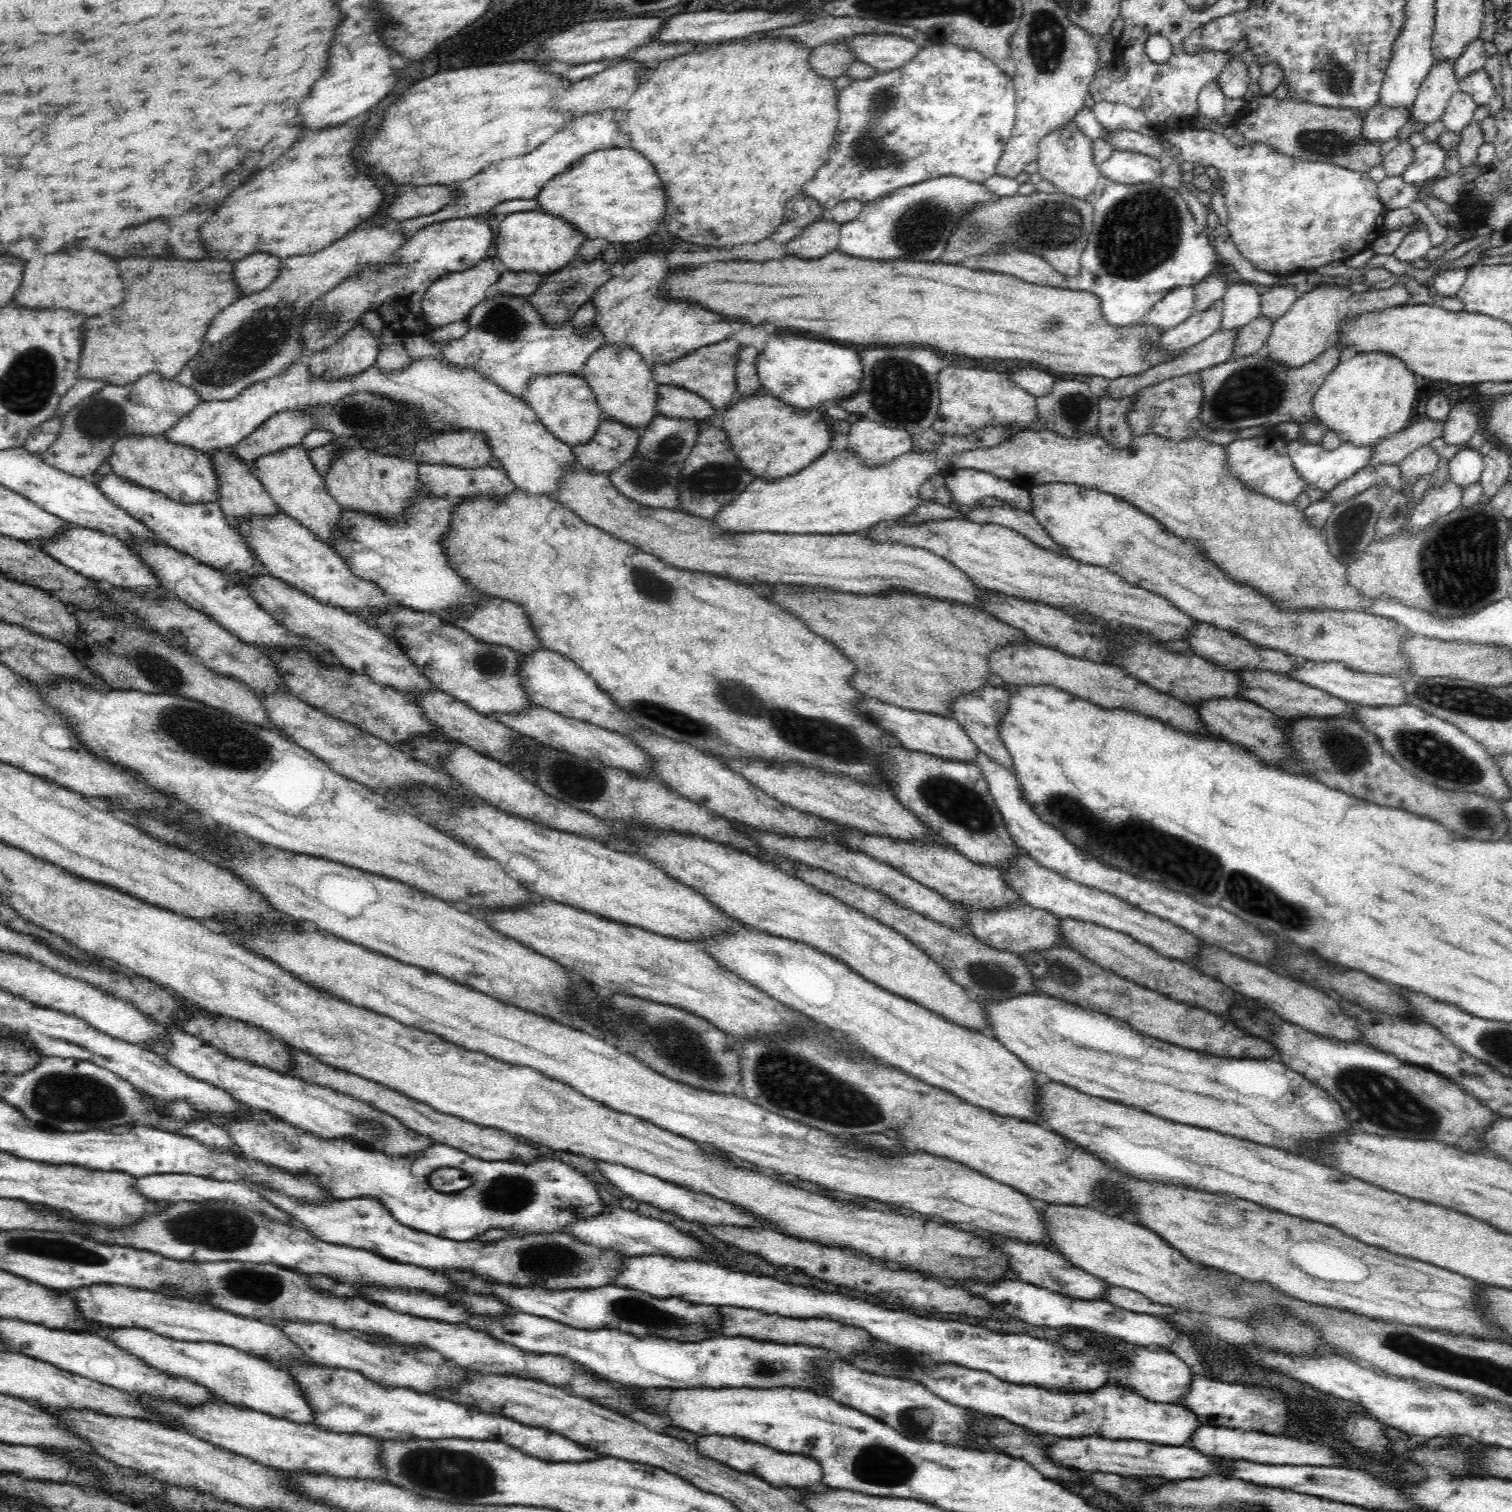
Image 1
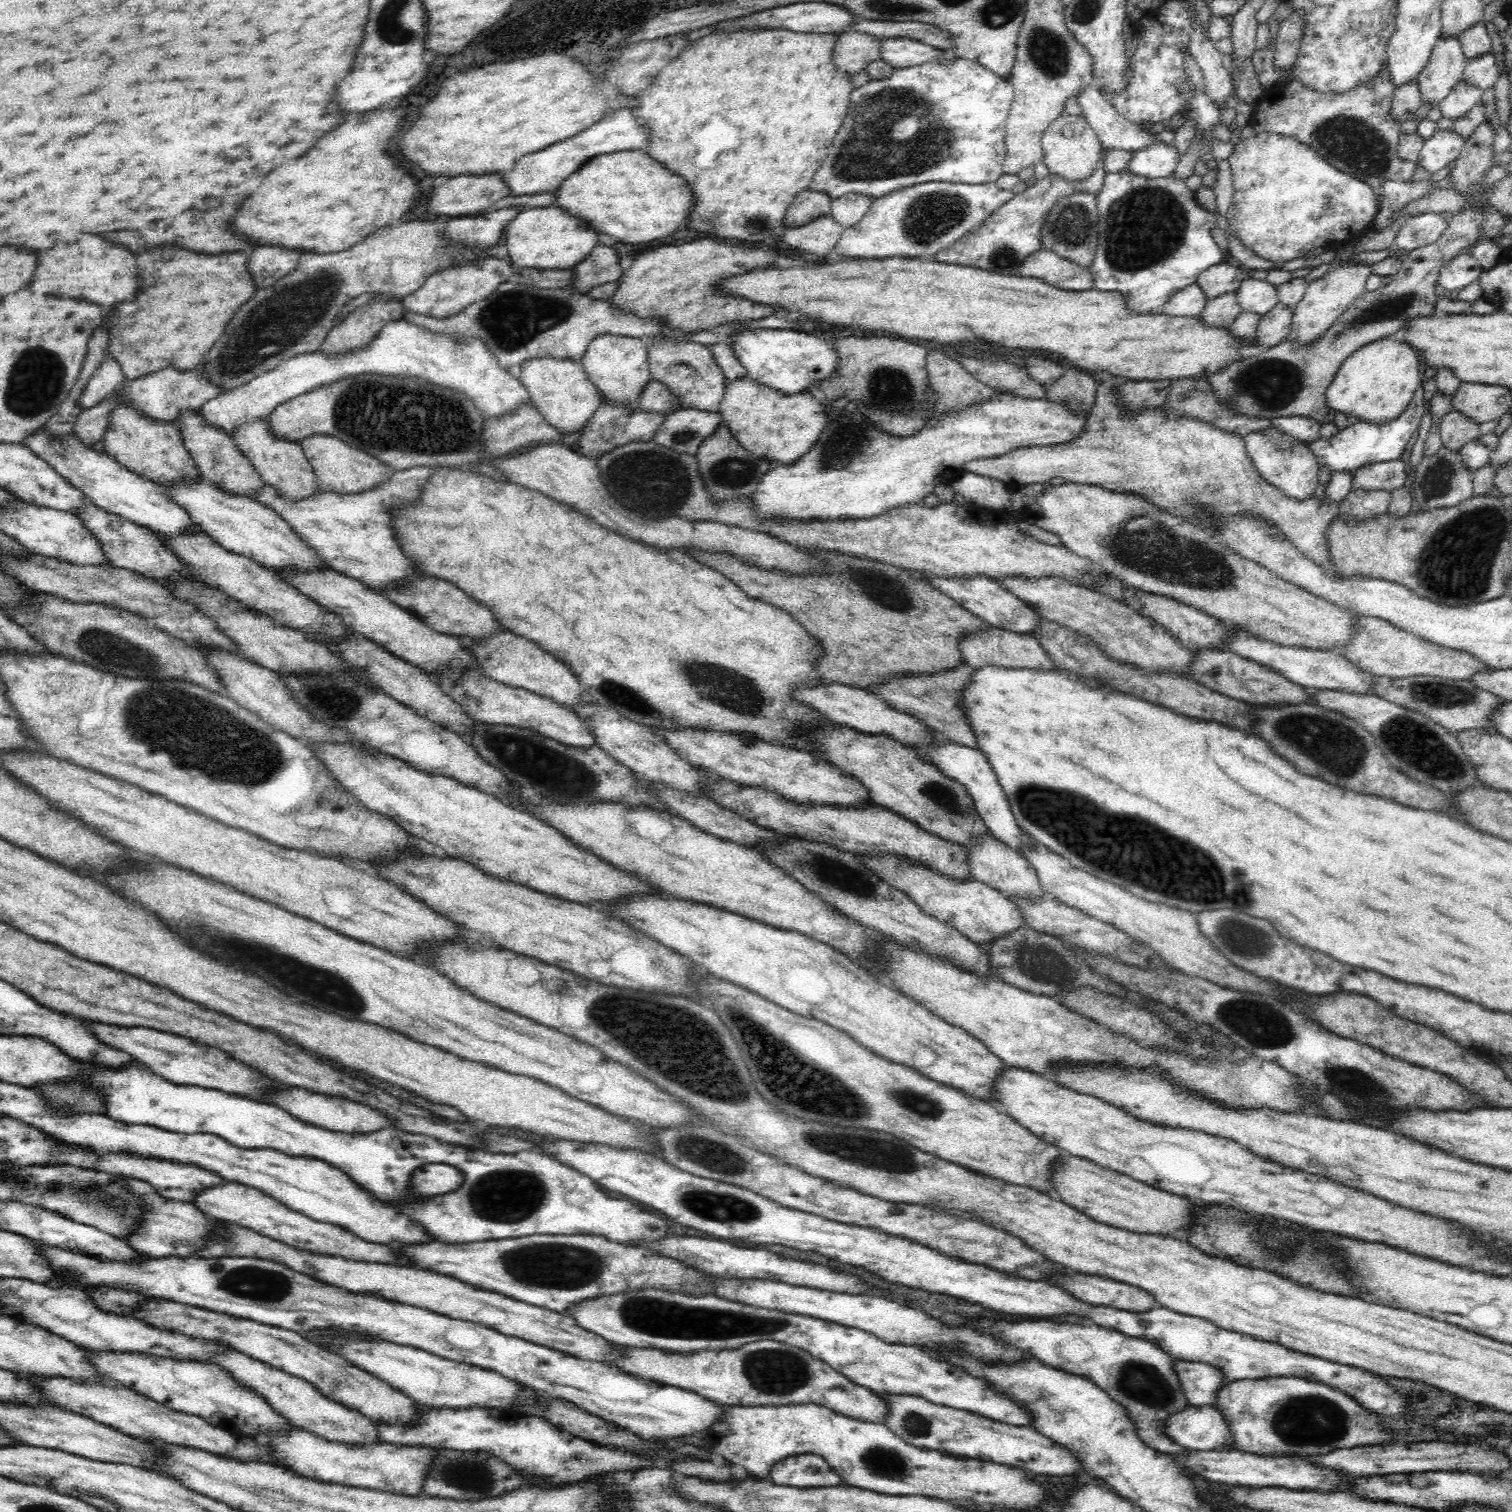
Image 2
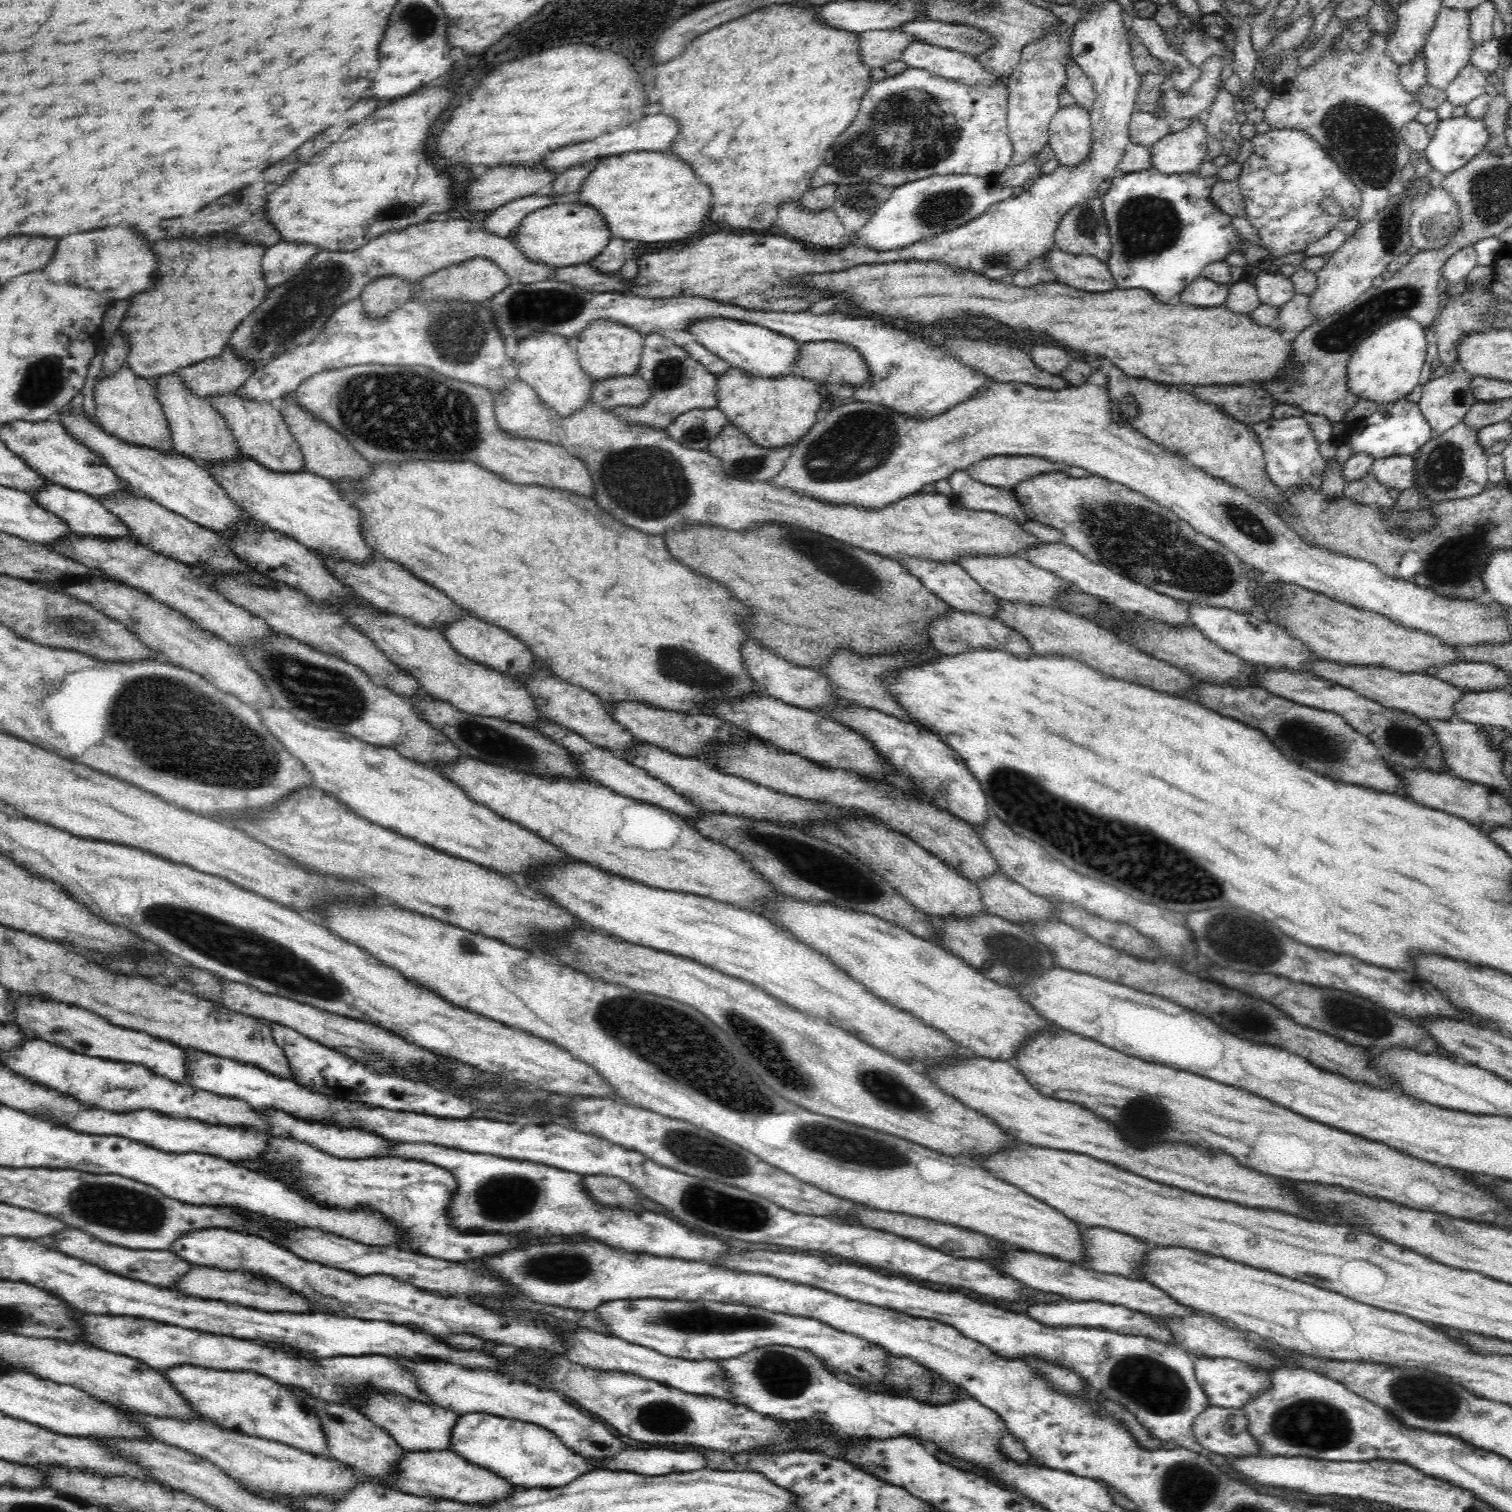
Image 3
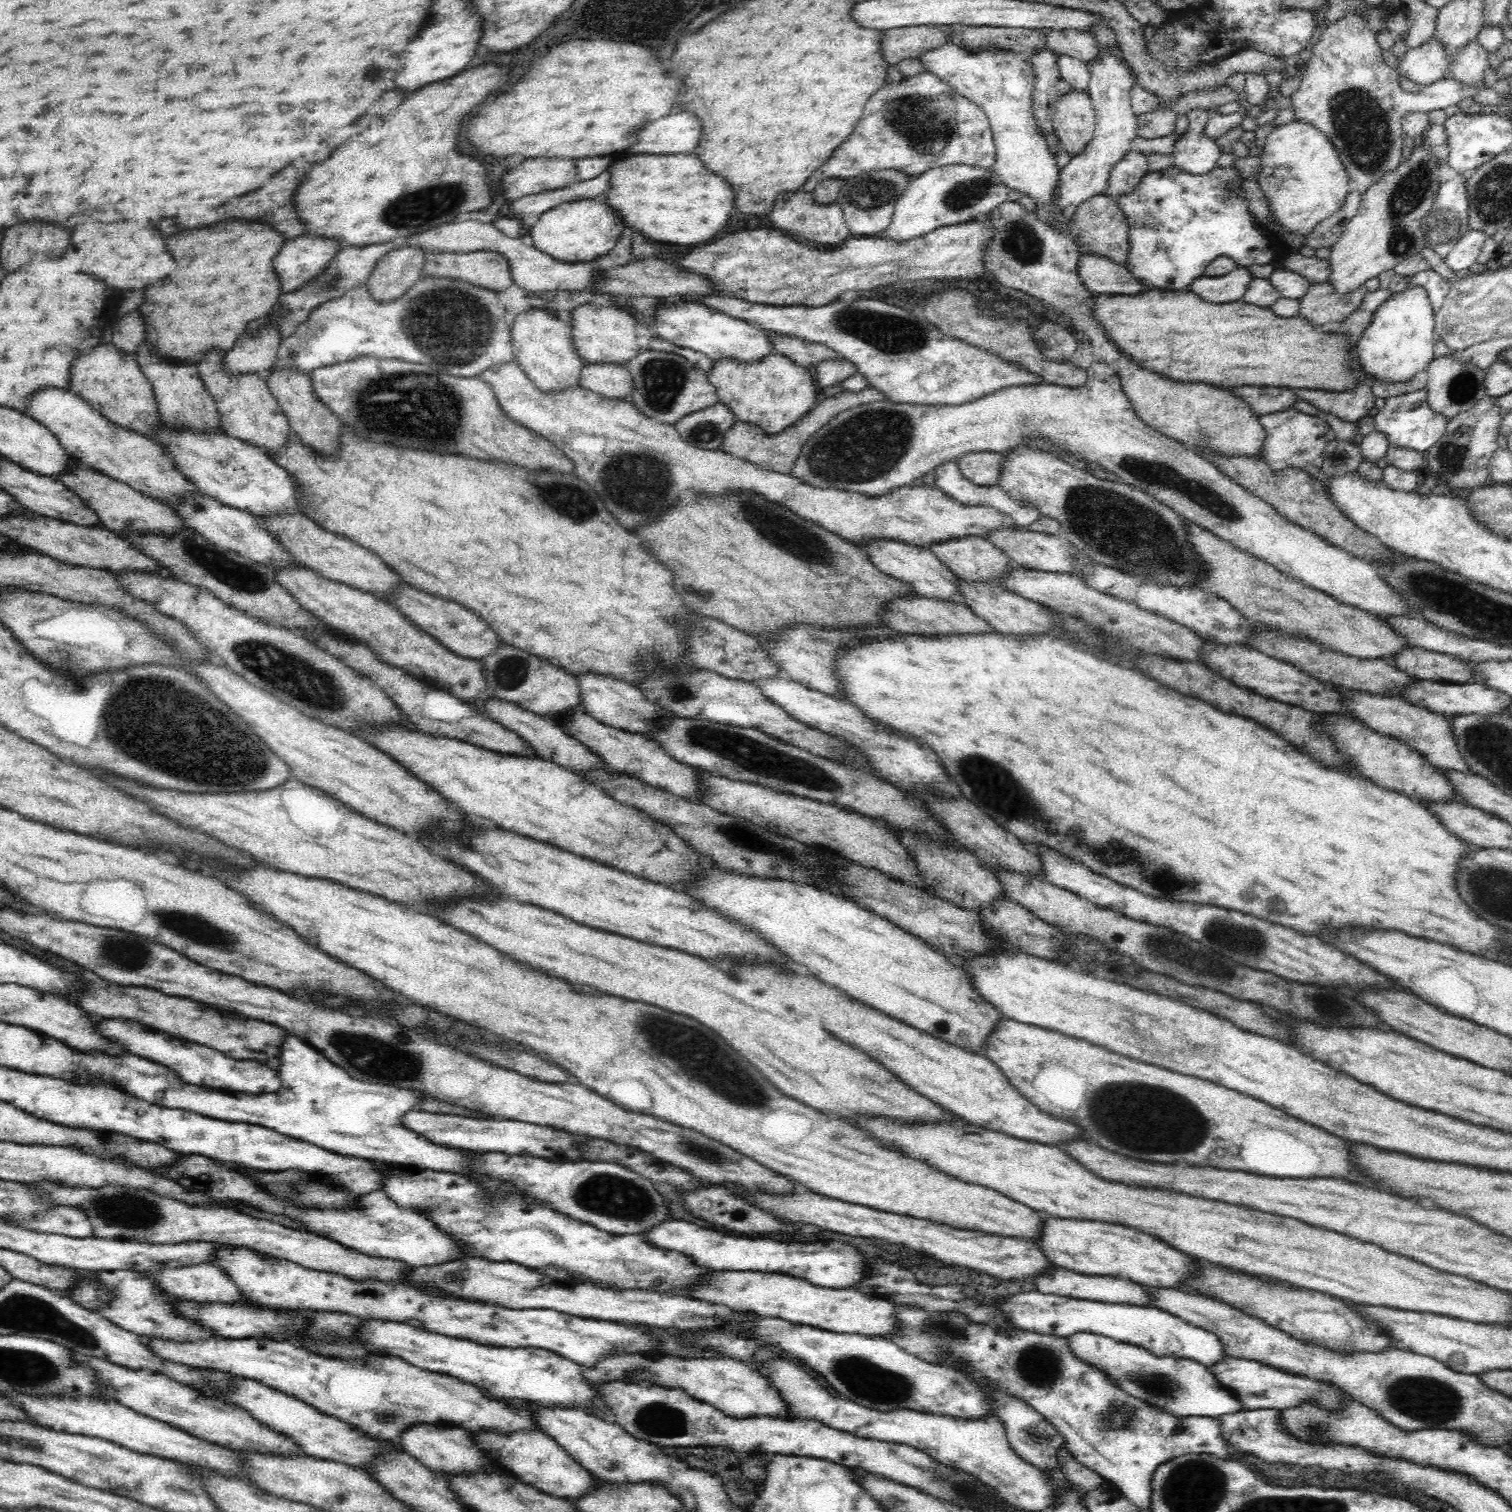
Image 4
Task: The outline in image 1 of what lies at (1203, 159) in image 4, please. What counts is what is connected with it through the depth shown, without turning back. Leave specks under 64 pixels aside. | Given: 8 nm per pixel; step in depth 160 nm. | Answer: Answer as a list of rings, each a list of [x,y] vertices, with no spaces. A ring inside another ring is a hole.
[[[1115,149],[1112,156],[1106,162],[1099,164],[1098,167],[1102,177],[1107,177],[1114,182],[1140,184],[1140,182],[1158,181],[1159,174],[1162,174],[1164,170],[1160,165],[1160,160],[1160,158],[1152,158],[1142,153]]]

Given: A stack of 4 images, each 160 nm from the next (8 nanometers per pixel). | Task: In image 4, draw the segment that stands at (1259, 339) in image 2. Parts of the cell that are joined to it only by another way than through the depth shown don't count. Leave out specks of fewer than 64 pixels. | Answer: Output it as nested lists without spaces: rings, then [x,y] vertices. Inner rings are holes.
[[[1329,280],[1313,284],[1299,300],[1298,314],[1312,322],[1316,330],[1320,330],[1320,326],[1326,322],[1348,318],[1362,304],[1367,292],[1368,288],[1364,284],[1346,294],[1338,294]]]

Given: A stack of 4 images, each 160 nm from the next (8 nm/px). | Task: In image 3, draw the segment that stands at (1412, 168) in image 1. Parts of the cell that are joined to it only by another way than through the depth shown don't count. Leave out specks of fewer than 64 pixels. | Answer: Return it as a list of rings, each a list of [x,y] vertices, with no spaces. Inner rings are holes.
[[[1469,115],[1451,116],[1438,122],[1436,134],[1425,148],[1426,158],[1434,170],[1445,177],[1470,162],[1490,142],[1490,133],[1486,131],[1484,118],[1474,118]]]

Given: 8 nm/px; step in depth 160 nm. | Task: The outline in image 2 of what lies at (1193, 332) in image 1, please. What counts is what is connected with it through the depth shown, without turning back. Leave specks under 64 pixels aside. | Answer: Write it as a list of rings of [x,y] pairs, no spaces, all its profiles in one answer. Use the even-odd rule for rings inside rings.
[[[1234,290],[1234,292],[1226,292],[1218,298],[1210,299],[1199,317],[1203,320],[1203,324],[1207,324],[1207,326],[1224,328],[1224,326],[1229,327],[1236,320],[1236,317],[1243,312],[1244,310],[1242,310],[1237,298],[1237,290]]]

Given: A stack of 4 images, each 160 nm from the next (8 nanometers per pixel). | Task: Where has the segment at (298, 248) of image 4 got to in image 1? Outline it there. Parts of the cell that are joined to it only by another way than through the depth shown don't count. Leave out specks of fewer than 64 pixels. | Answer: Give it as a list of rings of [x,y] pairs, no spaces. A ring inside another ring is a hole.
[[[264,252],[250,254],[234,264],[234,278],[244,296],[257,293],[270,286],[280,274],[280,258]]]

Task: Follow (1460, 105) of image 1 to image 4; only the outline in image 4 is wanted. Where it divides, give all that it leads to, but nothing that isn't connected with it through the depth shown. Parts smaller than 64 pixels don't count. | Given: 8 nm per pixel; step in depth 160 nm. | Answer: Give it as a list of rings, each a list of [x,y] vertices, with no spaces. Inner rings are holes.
[[[1477,38],[1454,52],[1451,75],[1462,85],[1476,85],[1484,81],[1484,70],[1489,66],[1488,51]]]

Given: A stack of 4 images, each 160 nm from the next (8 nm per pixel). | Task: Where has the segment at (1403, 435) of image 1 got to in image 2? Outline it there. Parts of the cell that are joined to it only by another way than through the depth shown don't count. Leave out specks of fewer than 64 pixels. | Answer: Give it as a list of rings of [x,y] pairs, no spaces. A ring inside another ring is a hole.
[[[1452,411],[1442,417],[1439,427],[1443,445],[1450,450],[1458,450],[1481,435],[1480,422],[1474,422],[1469,416],[1458,411]]]

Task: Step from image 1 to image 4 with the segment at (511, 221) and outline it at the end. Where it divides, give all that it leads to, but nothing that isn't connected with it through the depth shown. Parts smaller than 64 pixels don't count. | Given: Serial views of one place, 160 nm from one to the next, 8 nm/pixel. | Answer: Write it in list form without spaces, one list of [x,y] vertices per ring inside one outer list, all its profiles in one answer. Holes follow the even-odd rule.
[[[598,198],[564,202],[542,213],[538,222],[530,228],[533,245],[562,262],[590,262],[608,254],[622,236],[624,224],[607,200]]]

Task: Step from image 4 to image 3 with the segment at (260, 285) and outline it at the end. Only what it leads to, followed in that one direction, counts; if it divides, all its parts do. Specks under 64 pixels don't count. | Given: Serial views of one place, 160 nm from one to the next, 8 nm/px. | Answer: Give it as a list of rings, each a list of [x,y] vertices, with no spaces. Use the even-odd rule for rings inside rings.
[[[202,238],[200,242],[158,240],[154,242],[152,250],[162,266],[162,276],[156,278],[152,290],[134,296],[132,306],[119,326],[129,345],[127,363],[135,374],[149,381],[154,376],[174,374],[222,354],[242,318],[252,314],[268,294],[268,286],[262,276],[262,256],[266,252],[264,246],[254,246],[240,238]]]

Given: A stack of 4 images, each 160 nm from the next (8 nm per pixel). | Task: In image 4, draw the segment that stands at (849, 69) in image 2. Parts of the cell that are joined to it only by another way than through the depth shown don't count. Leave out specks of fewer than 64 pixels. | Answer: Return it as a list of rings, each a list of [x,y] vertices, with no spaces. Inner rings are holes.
[[[950,25],[890,29],[882,38],[882,54],[890,65],[905,59],[919,58],[925,52],[950,43],[951,30]]]

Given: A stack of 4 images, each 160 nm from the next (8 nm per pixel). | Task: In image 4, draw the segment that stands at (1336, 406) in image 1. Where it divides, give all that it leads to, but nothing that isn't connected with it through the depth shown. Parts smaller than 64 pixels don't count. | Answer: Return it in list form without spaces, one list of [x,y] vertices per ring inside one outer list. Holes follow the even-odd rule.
[[[1422,285],[1408,286],[1403,291],[1394,292],[1388,300],[1378,306],[1378,310],[1372,314],[1372,320],[1368,322],[1366,330],[1362,332],[1358,340],[1358,356],[1368,376],[1375,378],[1376,382],[1406,382],[1416,372],[1425,370],[1430,361],[1435,358],[1433,348],[1435,346],[1435,313],[1430,303],[1428,291]]]

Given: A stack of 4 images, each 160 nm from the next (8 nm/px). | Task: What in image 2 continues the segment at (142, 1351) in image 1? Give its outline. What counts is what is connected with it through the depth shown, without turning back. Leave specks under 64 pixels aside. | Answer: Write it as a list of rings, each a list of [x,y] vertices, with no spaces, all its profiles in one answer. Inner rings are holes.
[[[234,1350],[215,1356],[213,1363],[225,1368],[242,1386],[253,1388],[261,1394],[295,1428],[310,1431],[326,1441],[347,1445],[375,1445],[380,1442],[377,1423],[342,1403],[326,1398],[314,1385],[302,1378]]]

